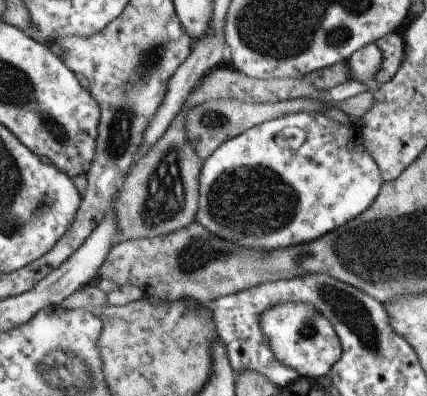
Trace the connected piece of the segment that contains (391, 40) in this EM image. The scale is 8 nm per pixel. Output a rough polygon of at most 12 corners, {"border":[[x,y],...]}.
{"border":[[393,31],[374,43],[381,64],[374,76],[380,86],[397,72],[404,55],[401,31]]}

